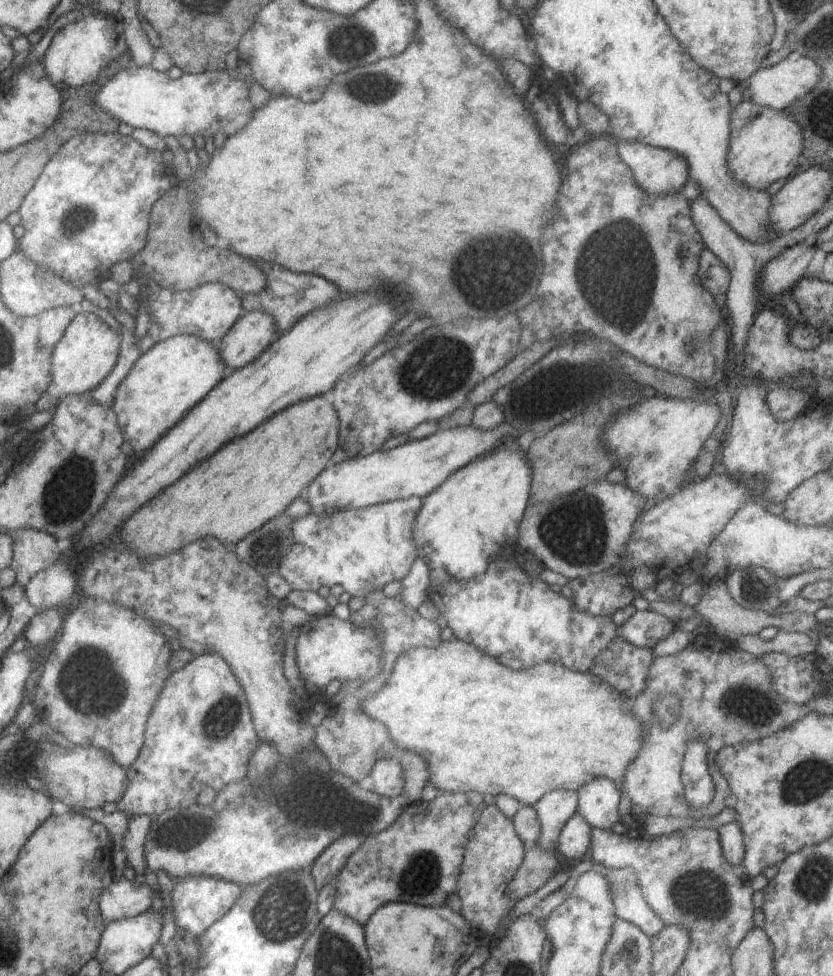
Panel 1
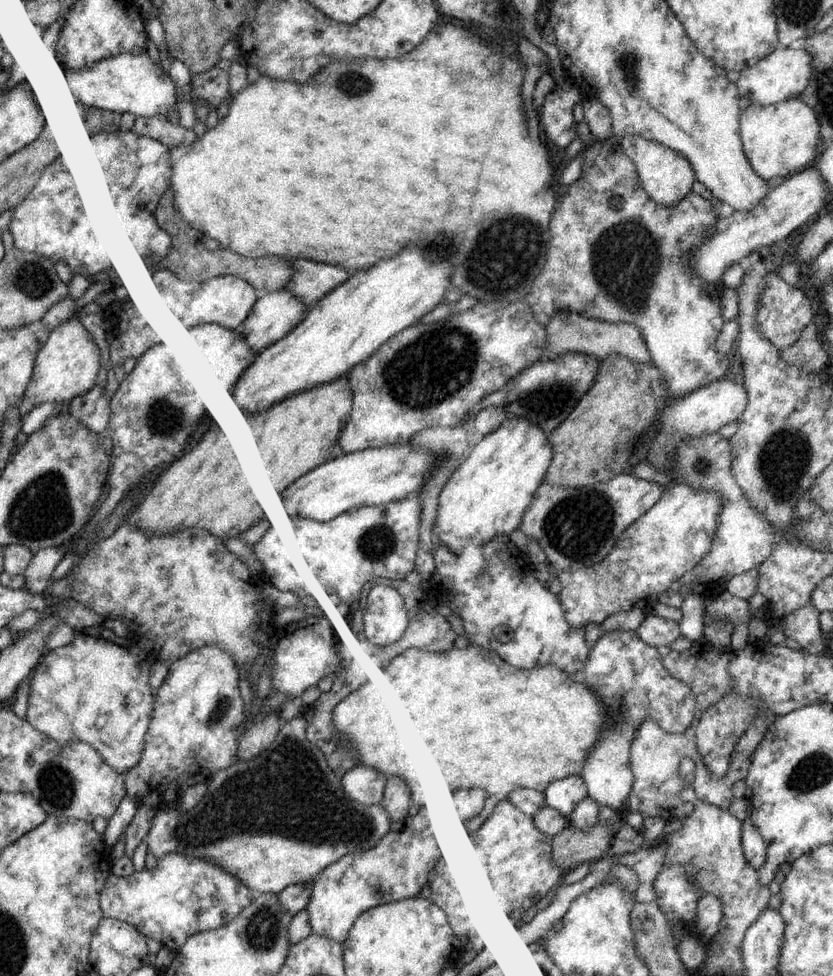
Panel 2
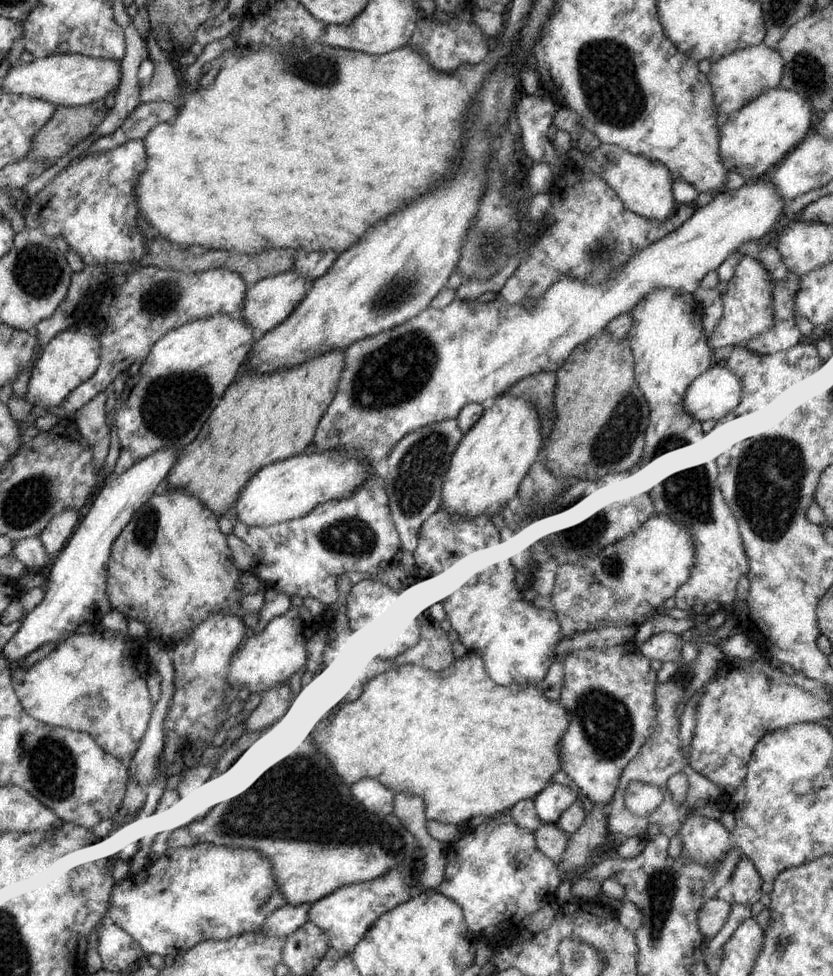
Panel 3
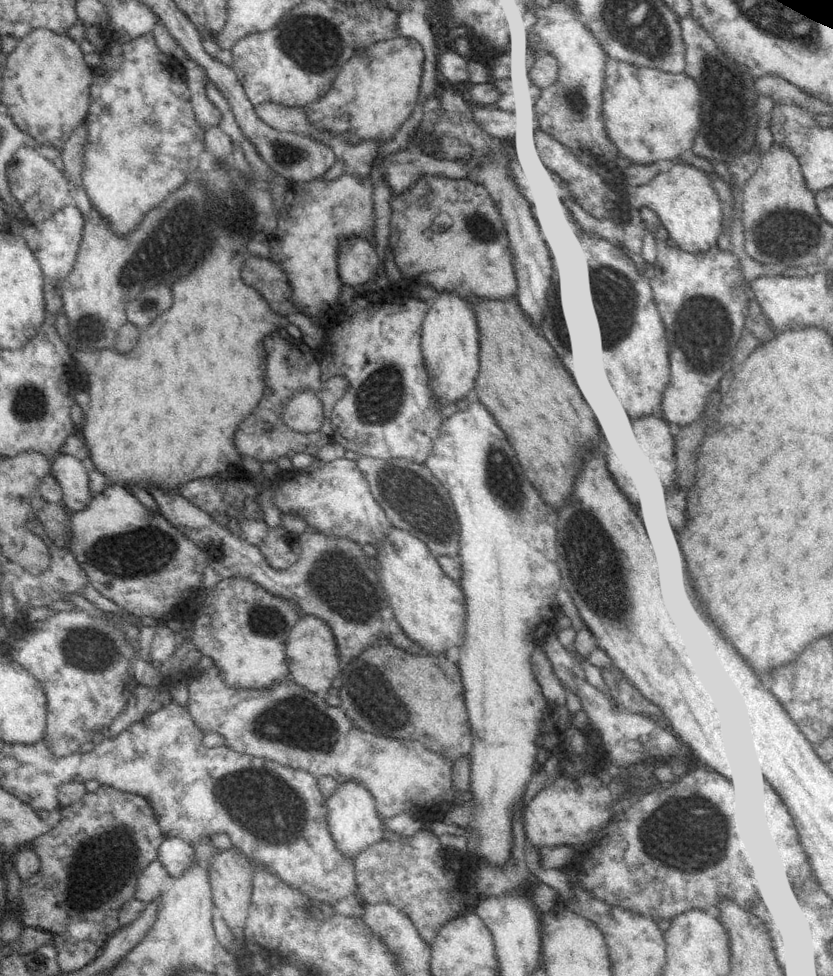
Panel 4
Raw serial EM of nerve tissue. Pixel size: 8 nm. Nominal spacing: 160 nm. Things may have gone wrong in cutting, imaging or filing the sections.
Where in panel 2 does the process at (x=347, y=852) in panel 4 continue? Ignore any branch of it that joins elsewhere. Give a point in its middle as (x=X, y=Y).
(x=700, y=413)

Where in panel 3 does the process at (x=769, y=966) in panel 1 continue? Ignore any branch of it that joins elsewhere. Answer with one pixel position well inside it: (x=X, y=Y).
(x=741, y=951)

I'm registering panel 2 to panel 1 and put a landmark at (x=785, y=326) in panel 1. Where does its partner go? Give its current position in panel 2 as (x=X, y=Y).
(x=800, y=318)

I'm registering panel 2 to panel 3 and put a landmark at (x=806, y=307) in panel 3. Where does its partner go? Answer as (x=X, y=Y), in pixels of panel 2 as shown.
(x=826, y=306)

